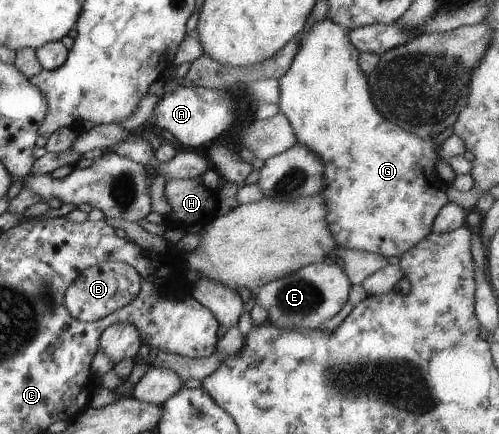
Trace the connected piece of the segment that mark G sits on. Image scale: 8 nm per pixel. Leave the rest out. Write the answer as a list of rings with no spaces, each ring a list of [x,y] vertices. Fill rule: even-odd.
[[[323,17],[321,20],[314,22],[313,25],[302,34],[298,51],[295,53],[294,59],[287,67],[287,72],[278,78],[279,98],[276,102],[279,107],[279,112],[284,114],[289,124],[292,126],[296,136],[296,142],[306,146],[312,150],[322,160],[323,169],[323,184],[319,194],[324,198],[326,213],[327,228],[331,231],[332,240],[335,241],[337,249],[361,249],[367,252],[372,252],[384,257],[397,256],[398,258],[407,252],[412,246],[415,246],[422,238],[425,238],[432,232],[432,222],[437,214],[437,211],[447,202],[445,195],[446,182],[437,177],[435,170],[435,160],[446,160],[455,155],[462,155],[466,150],[463,141],[457,135],[447,137],[437,148],[433,148],[435,137],[429,139],[419,138],[417,135],[401,130],[400,126],[385,120],[374,107],[372,103],[369,87],[367,86],[366,75],[361,72],[358,65],[358,50],[348,41],[349,29],[343,28],[339,23],[333,22],[329,17]]]

